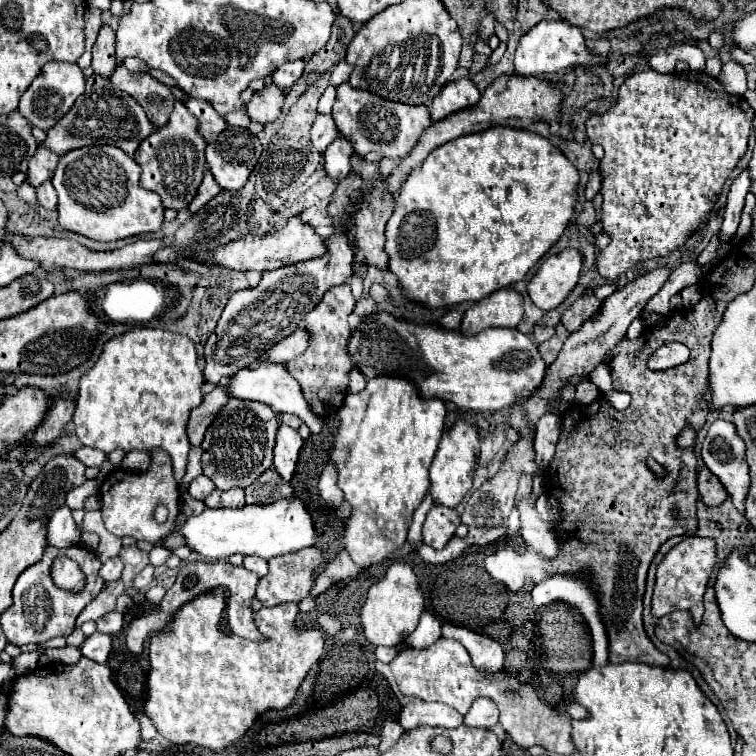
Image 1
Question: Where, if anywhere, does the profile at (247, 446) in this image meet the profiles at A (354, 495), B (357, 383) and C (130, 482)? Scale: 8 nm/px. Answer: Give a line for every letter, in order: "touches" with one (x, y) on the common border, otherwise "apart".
A: apart
B: apart
C: apart

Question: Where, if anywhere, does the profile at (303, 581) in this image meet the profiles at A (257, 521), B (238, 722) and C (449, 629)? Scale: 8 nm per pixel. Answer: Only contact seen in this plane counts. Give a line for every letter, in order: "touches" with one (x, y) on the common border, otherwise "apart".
A: touches (291, 552)
B: touches (280, 603)
C: apart

